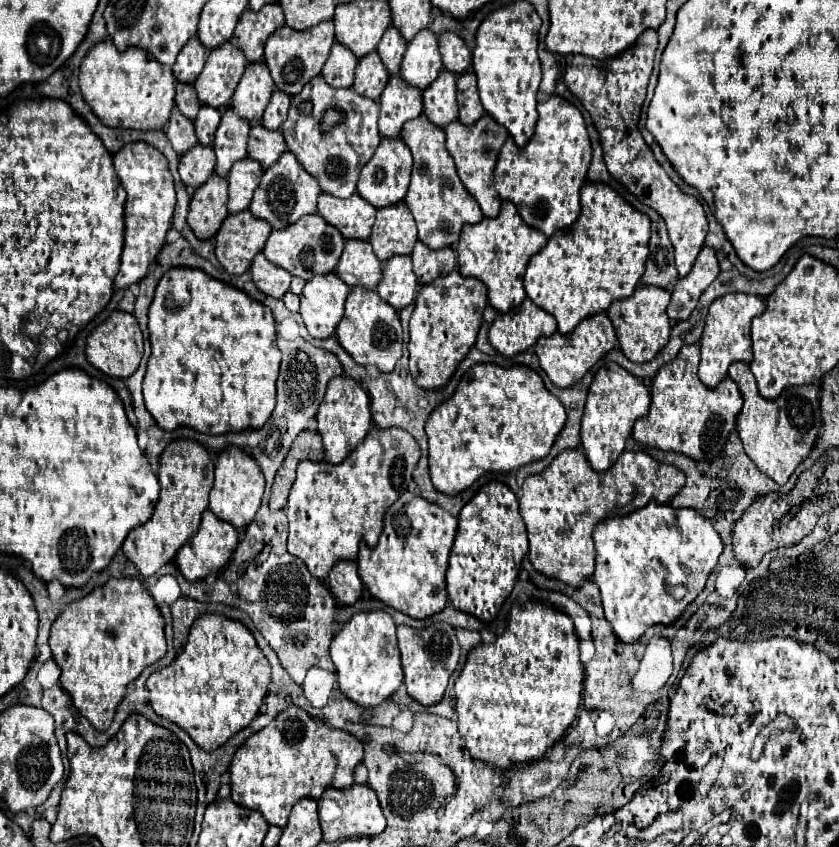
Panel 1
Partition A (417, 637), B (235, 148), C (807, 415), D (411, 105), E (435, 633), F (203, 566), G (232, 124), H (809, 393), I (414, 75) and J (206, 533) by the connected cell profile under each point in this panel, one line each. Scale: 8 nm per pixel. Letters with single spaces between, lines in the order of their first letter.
A E
B G
C H
D
F J
I

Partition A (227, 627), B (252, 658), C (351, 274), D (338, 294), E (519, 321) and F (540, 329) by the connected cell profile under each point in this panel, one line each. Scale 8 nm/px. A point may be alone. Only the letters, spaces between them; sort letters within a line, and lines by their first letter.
A B
C
D
E F

